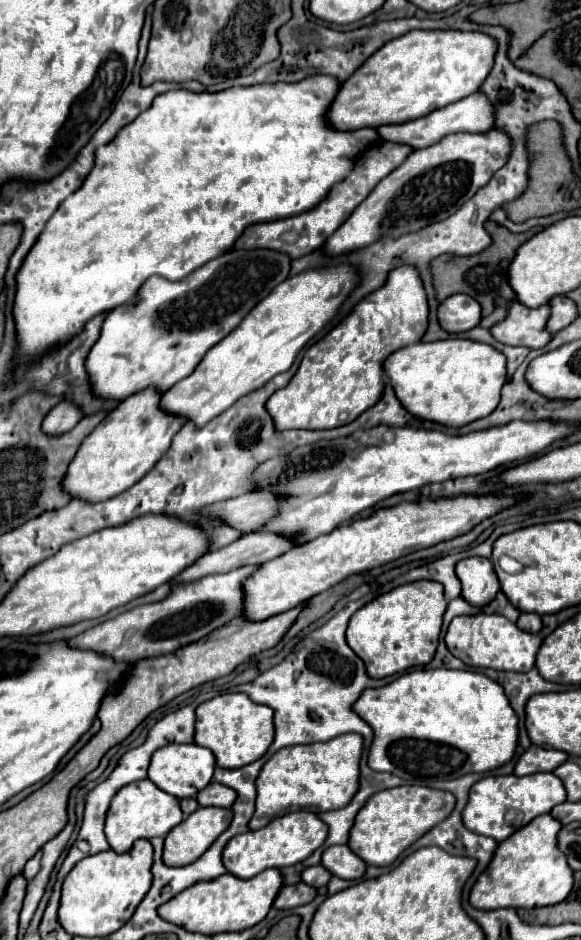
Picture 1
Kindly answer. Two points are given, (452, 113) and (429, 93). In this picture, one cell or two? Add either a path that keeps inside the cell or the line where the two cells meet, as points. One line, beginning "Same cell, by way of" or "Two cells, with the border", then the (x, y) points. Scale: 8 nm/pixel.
Two cells, with the border (385, 125), (416, 120), (433, 112), (433, 110), (444, 108), (447, 104), (453, 104), (453, 102), (463, 100), (464, 97), (481, 91)

